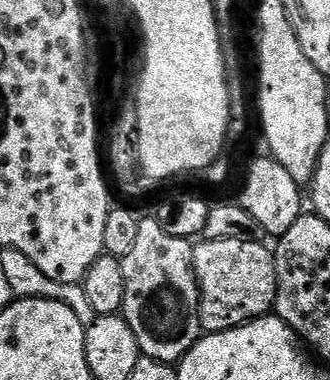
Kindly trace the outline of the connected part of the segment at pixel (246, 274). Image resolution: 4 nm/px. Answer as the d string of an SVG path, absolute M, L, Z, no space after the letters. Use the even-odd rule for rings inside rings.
M202 240L194 246L194 275L198 277L200 300L200 320L206 334L219 334L251 322L253 318L267 317L273 311L278 295L276 264L271 247L262 242L248 240Z

